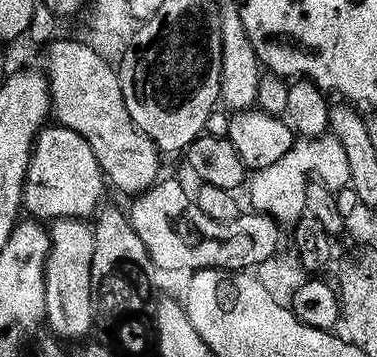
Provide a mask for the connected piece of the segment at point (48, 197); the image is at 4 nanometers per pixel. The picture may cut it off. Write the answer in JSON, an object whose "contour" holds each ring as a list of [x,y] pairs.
{"contour":[[[46,126],[42,128],[41,135],[38,136],[37,142],[33,146],[33,157],[29,163],[27,178],[25,179],[25,203],[23,208],[26,213],[30,212],[30,214],[33,215],[30,217],[36,218],[41,222],[56,222],[58,220],[84,221],[86,218],[89,218],[85,216],[90,216],[90,218],[96,217],[103,201],[105,200],[103,199],[105,196],[105,188],[107,189],[107,177],[105,171],[99,166],[99,158],[95,158],[95,150],[91,150],[91,146],[81,137],[81,135],[79,135],[78,132],[72,132],[71,129],[60,126]]]}

